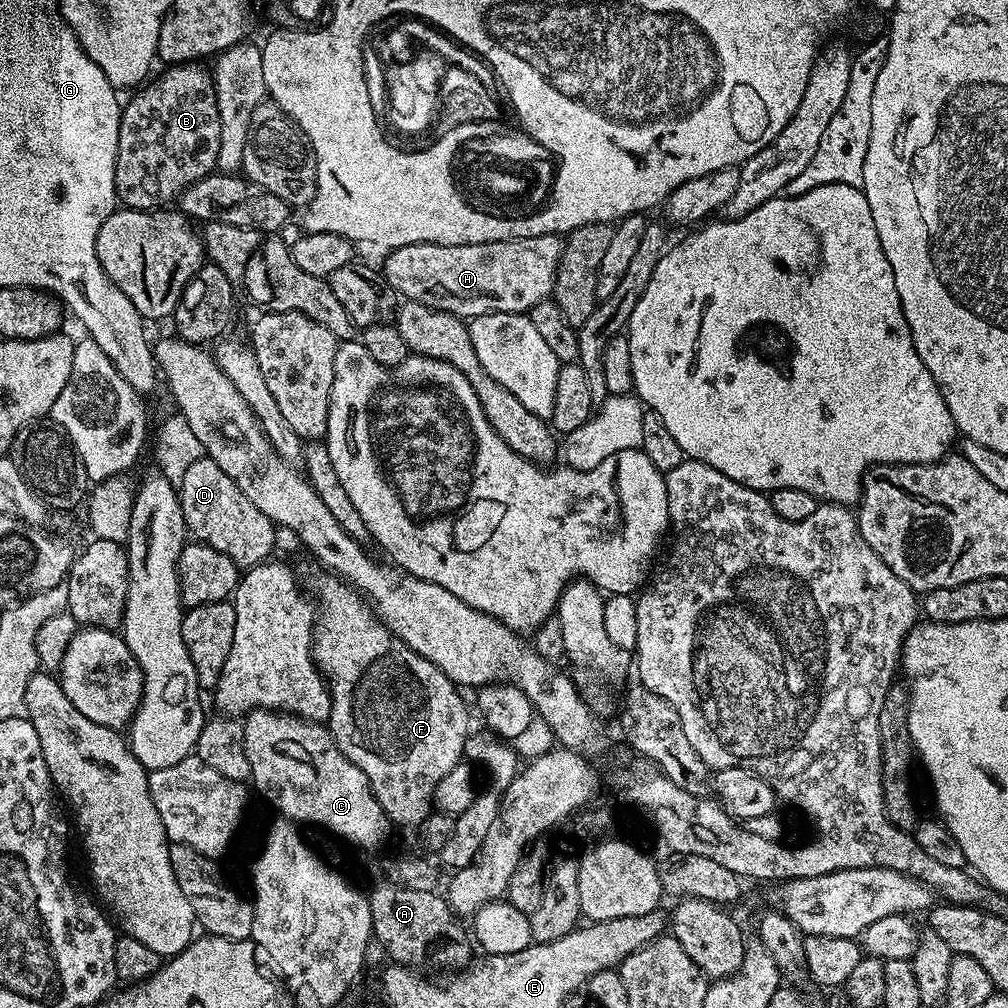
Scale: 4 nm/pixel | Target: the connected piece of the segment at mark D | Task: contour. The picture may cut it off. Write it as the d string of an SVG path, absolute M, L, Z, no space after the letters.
M207 454L200 456L198 462L186 466L186 474L182 474L178 481L178 491L184 527L193 541L214 546L214 550L222 550L222 554L226 554L241 570L253 568L255 564L263 564L273 555L272 547L276 544L277 525L273 524L270 518L266 518L266 514L262 514L262 510L258 510L258 506L254 506L254 502L250 502L246 494L242 494L234 478L230 478L230 474L226 474L226 470L222 470L222 466L218 466L218 462L211 460Z

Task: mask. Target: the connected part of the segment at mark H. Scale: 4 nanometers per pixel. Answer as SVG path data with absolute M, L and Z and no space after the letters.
M559 235L535 236L534 238L518 238L502 242L486 242L485 244L407 244L401 248L393 248L387 253L382 267L382 275L397 297L404 300L417 300L449 312L461 318L473 318L487 312L531 313L538 302L549 299L552 295L554 278L558 270L560 255L564 249L564 240Z

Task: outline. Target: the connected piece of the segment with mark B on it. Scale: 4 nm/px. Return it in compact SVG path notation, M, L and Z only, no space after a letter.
M200 62L165 67L163 69L165 72L161 74L160 80L154 81L155 79L153 79L151 82L145 83L139 90L133 91L131 93L131 95L133 94L132 101L129 104L127 101L121 107L120 129L118 130L118 158L116 159L116 195L123 207L156 210L161 206L171 205L168 203L171 200L173 203L191 184L213 175L214 169L218 165L218 150L222 142L222 126L220 125L220 111L218 110L218 102L216 101L216 82L213 73L209 69L207 72L204 67L205 65Z

